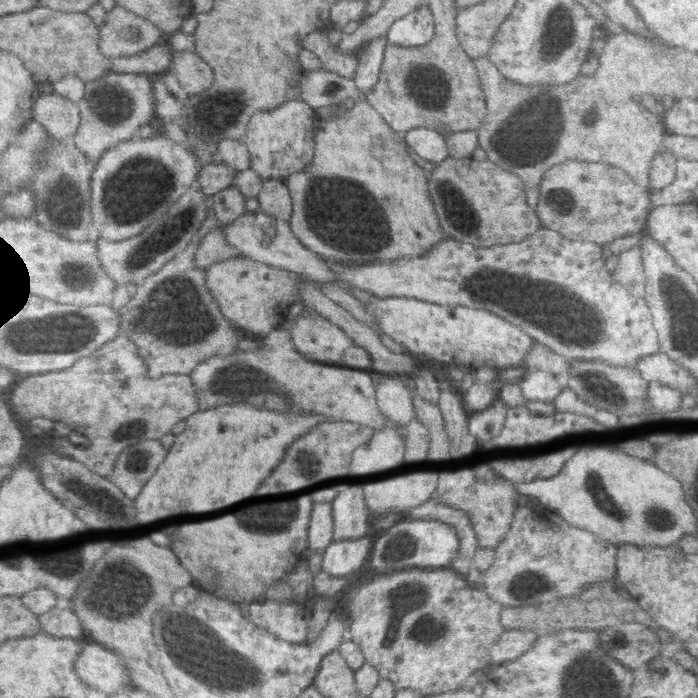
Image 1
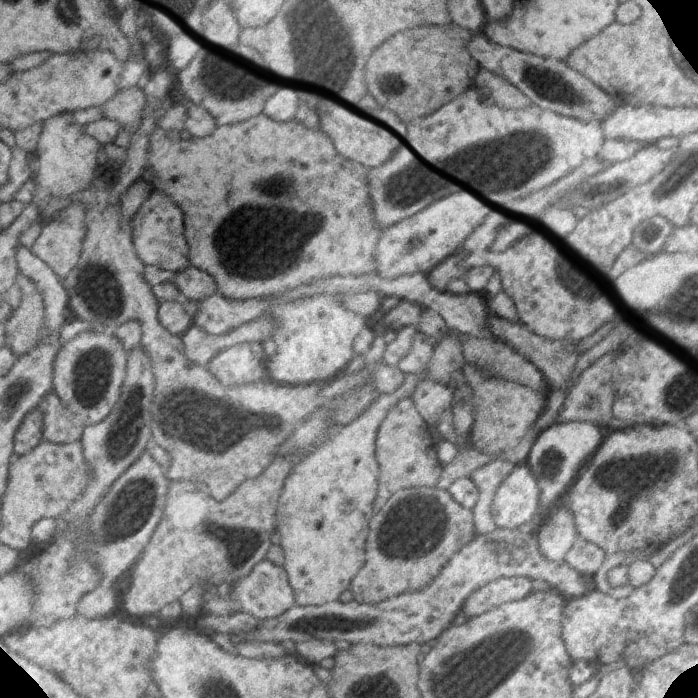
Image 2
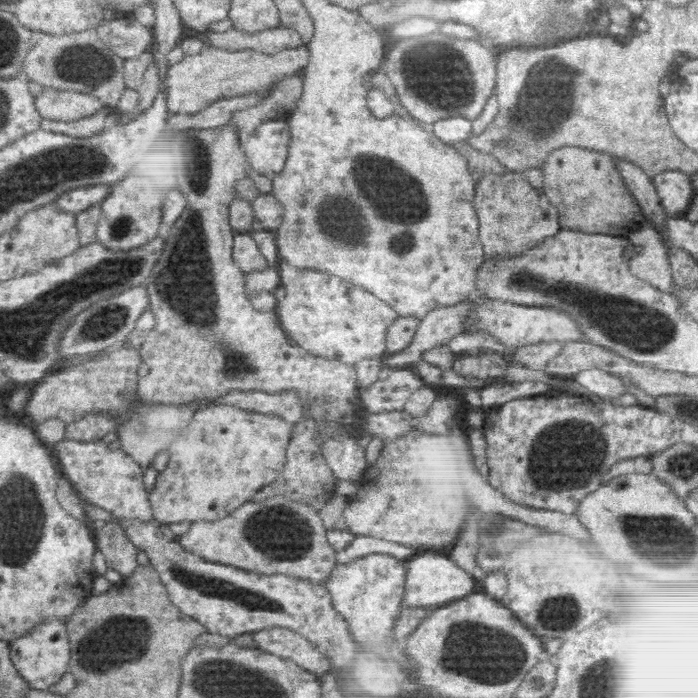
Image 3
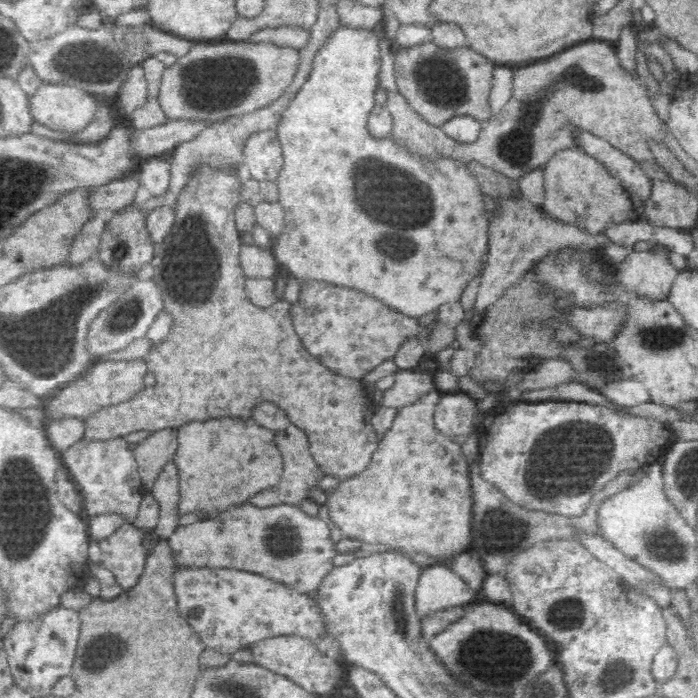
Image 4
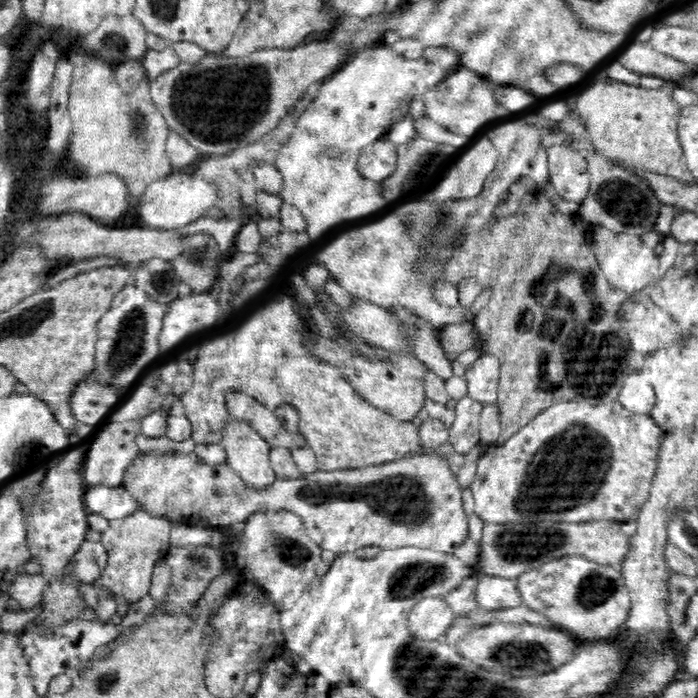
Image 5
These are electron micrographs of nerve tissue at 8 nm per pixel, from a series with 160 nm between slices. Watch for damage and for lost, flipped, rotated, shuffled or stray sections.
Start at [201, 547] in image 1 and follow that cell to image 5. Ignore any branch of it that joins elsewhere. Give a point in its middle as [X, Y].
[275, 550]

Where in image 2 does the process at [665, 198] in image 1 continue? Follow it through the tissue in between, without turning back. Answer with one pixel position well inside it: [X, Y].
[497, 3]

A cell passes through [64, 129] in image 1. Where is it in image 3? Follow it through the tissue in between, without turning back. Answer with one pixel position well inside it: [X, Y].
[85, 128]

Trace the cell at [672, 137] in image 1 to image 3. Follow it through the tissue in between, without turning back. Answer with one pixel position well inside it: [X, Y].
[588, 92]

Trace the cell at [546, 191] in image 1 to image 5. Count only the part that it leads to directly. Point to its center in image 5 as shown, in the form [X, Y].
[569, 172]

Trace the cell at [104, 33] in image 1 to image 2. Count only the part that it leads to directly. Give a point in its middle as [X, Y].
[1, 267]

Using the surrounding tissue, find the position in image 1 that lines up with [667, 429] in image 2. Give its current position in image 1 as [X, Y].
[500, 606]

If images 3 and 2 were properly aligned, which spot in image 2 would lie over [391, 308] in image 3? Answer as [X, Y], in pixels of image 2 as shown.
[358, 282]

